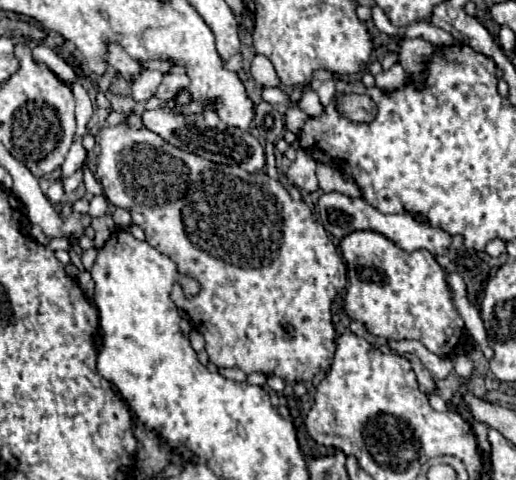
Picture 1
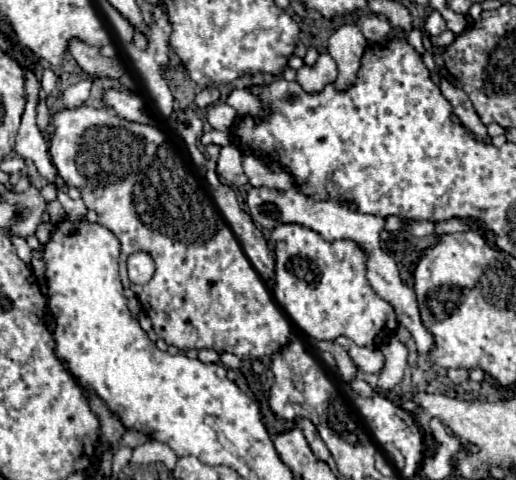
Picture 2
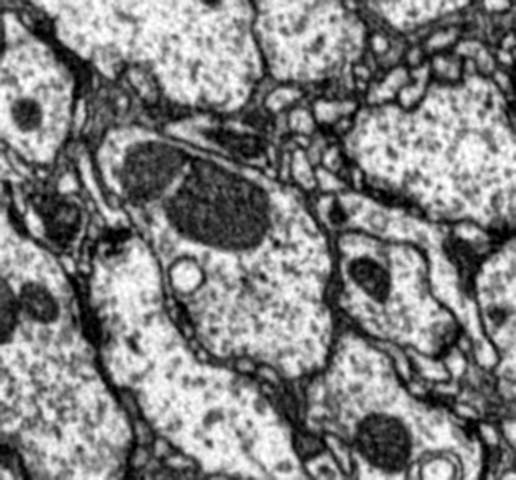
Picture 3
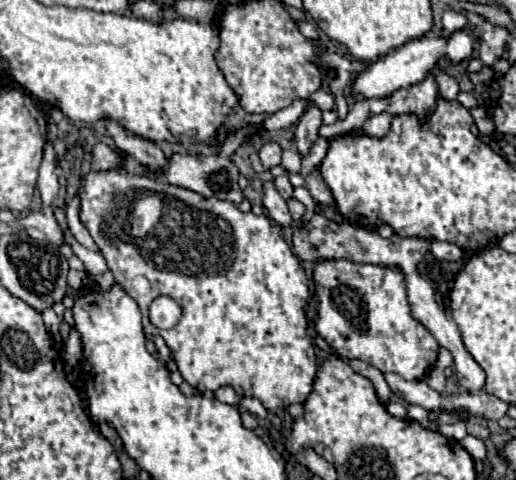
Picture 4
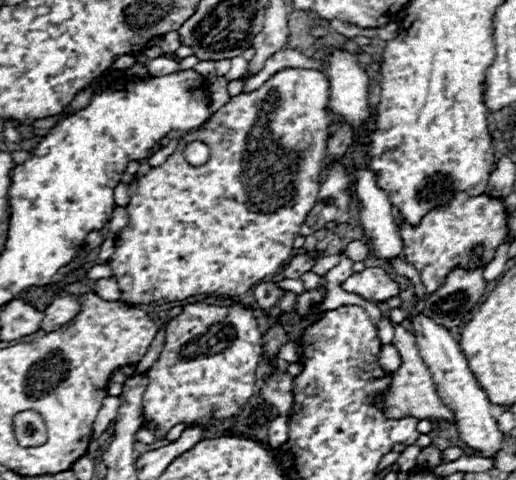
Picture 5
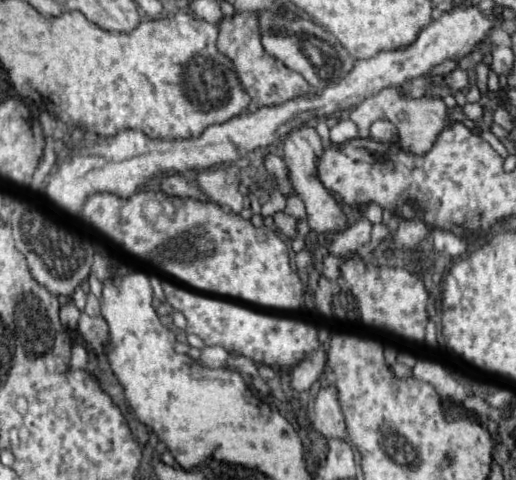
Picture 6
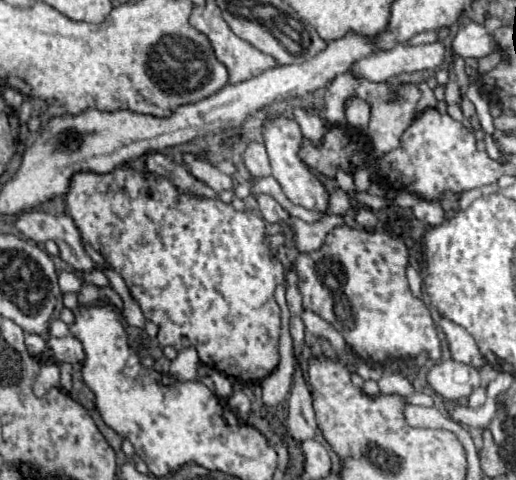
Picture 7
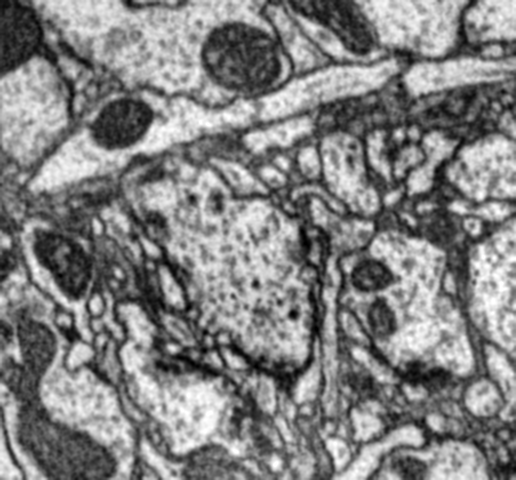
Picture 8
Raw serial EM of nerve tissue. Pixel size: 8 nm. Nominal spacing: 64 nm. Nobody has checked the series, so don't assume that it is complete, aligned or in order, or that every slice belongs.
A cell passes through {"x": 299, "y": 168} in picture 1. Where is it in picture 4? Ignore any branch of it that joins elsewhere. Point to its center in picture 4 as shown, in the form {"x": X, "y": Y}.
{"x": 276, "y": 206}

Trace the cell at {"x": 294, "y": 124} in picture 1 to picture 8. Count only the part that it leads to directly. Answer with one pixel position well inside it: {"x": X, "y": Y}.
{"x": 310, "y": 164}

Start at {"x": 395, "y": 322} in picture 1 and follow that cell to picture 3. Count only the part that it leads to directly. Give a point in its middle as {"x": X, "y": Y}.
{"x": 386, "y": 290}

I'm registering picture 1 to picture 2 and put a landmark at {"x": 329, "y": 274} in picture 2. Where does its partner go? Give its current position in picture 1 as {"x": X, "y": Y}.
{"x": 402, "y": 284}

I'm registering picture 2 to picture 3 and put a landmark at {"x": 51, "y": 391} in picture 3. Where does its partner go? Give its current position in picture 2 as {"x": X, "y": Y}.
{"x": 14, "y": 387}

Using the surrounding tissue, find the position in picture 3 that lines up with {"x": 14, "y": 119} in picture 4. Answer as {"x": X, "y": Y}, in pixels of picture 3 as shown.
{"x": 48, "y": 75}

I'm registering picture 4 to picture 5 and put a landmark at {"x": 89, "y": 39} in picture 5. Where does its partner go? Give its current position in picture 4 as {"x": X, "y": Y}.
{"x": 45, "y": 414}

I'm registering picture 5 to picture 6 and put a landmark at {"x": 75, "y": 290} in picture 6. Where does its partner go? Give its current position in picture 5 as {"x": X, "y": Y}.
{"x": 175, "y": 50}

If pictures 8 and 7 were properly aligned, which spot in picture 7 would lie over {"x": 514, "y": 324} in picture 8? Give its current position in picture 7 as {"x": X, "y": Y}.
{"x": 479, "y": 307}

